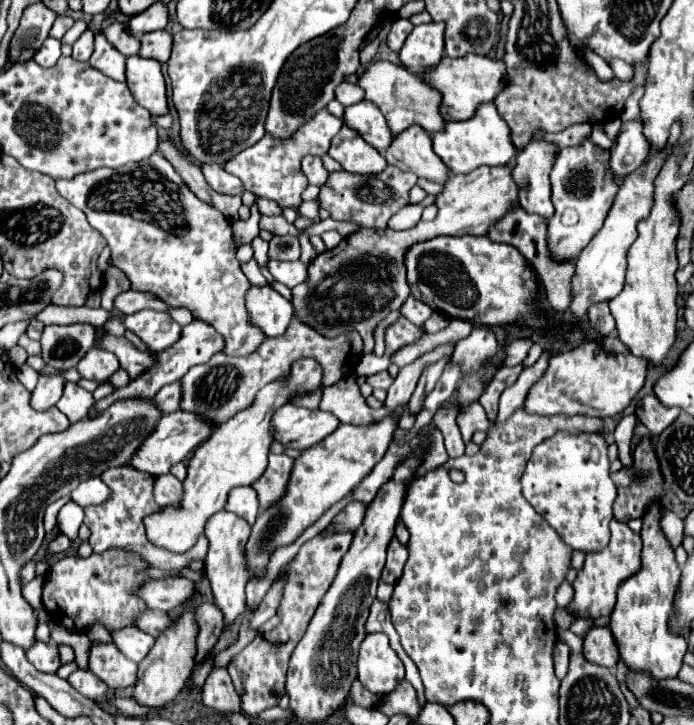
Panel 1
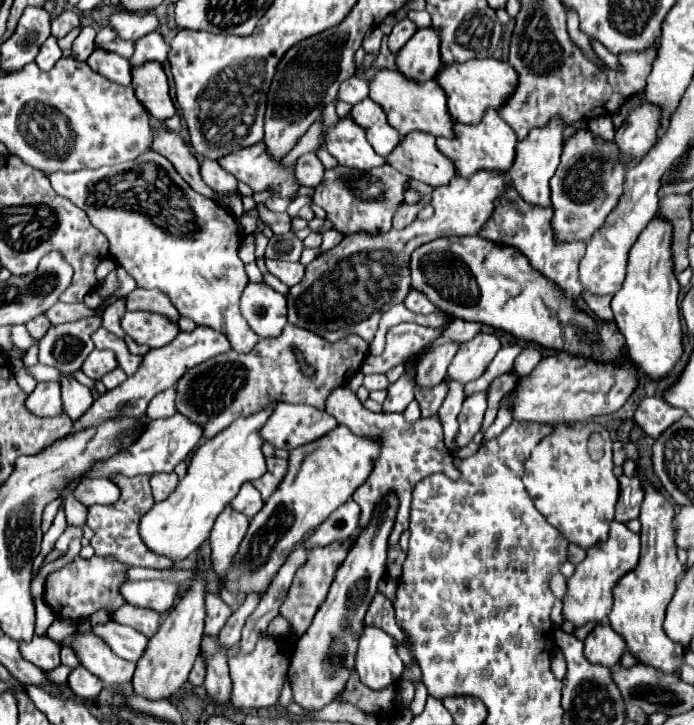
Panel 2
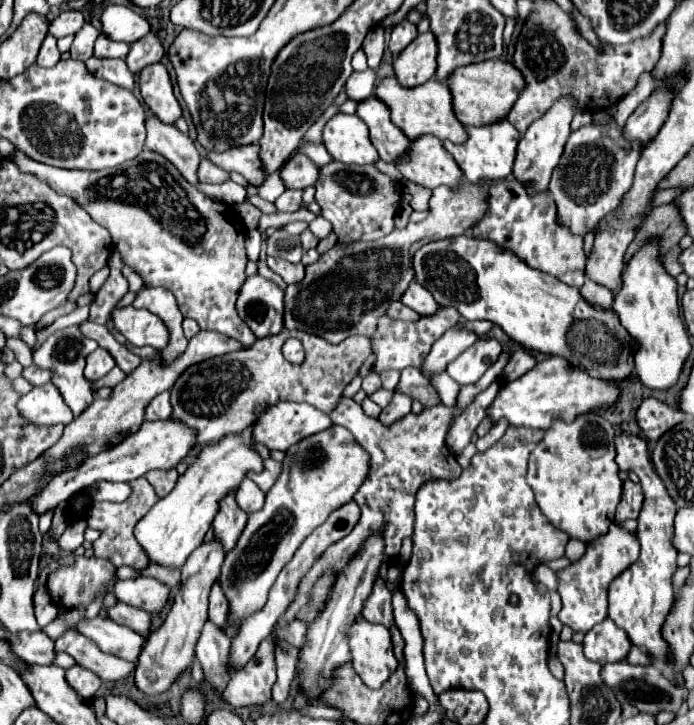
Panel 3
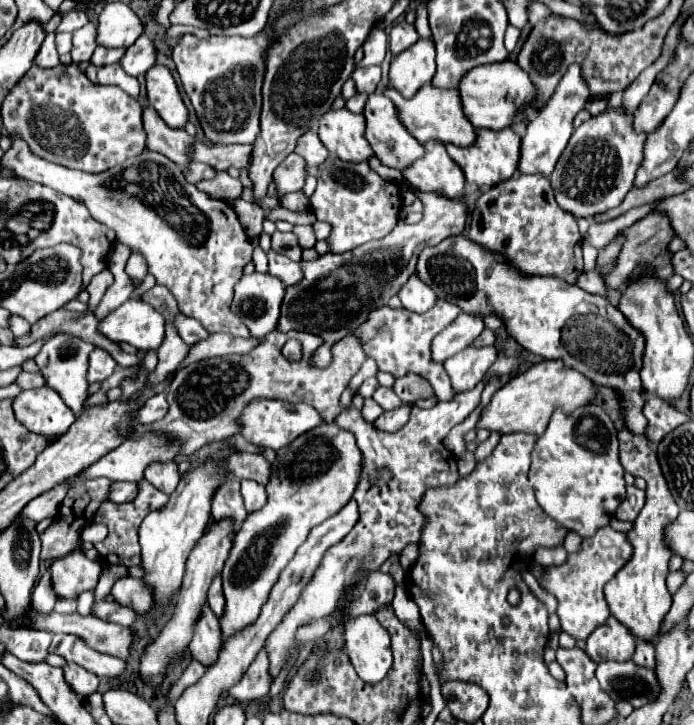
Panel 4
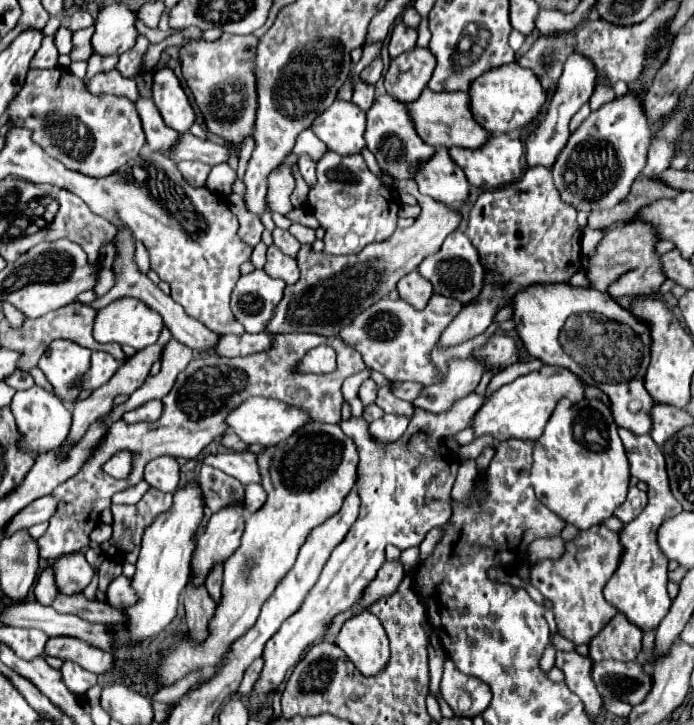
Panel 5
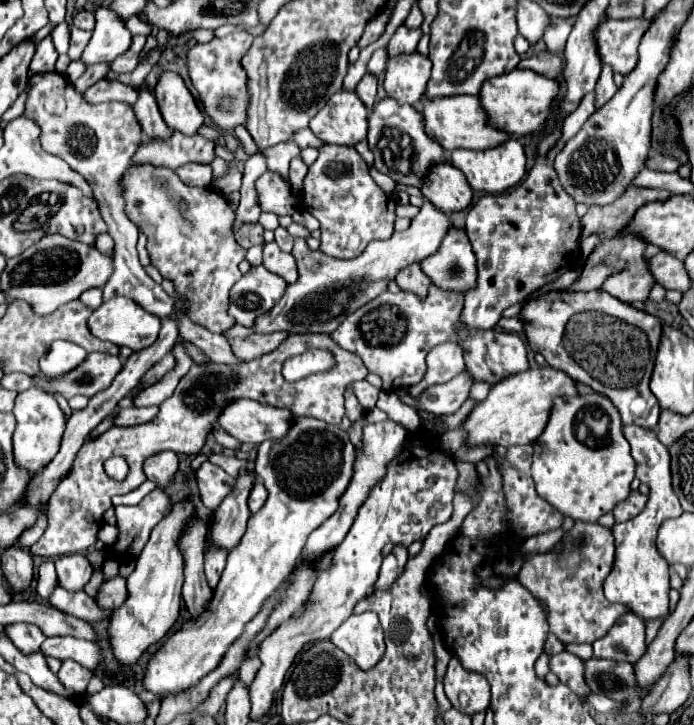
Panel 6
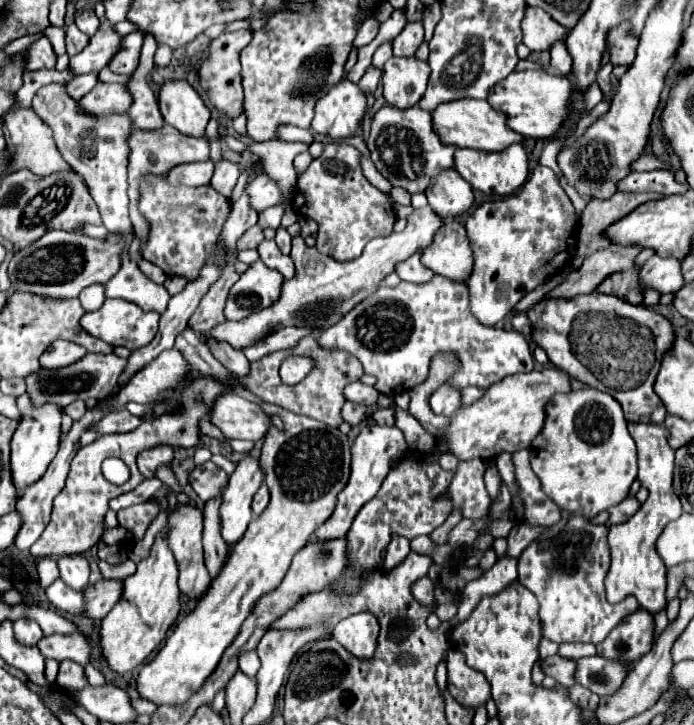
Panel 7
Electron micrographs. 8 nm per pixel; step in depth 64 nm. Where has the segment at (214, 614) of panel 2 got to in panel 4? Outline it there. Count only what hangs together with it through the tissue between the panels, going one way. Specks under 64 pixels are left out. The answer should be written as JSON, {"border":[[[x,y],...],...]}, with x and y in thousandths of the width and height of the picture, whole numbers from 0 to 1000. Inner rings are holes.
{"border":[[[461,585],[461,590],[438,596],[438,601],[421,607],[415,618],[403,618],[398,623],[392,646],[403,668],[392,670],[389,654],[389,665],[383,668],[386,681],[383,698],[378,703],[357,709],[346,734],[340,737],[337,756],[320,786],[323,819],[317,792],[305,800],[300,811],[297,828],[308,847],[317,850],[320,886],[326,886],[331,877],[337,877],[352,863],[369,855],[403,789],[424,770],[429,753],[438,750],[444,734],[452,726],[464,723],[470,714],[481,712],[507,687],[507,679],[519,657],[519,637],[522,637],[519,618],[513,615],[507,599],[496,596],[484,585]]]}

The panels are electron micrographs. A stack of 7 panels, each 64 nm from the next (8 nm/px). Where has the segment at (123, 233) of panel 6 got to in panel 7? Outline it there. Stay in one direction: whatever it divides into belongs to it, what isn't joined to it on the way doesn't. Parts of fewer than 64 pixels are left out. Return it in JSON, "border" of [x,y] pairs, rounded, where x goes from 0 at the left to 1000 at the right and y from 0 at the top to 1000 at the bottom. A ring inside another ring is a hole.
{"border":[[[69,116],[55,124],[46,141],[55,160],[72,171],[78,179],[78,196],[92,215],[92,221],[115,237],[130,259],[135,279],[144,287],[150,312],[159,320],[187,320],[190,306],[184,301],[184,251],[182,251],[182,226],[184,226],[184,185],[190,168],[184,157],[164,157],[156,163],[135,163],[112,152],[110,138],[104,138],[89,116]],[[176,353],[176,370],[173,375],[153,392],[153,408],[156,411],[179,411],[193,419],[199,419],[207,428],[225,428],[228,433],[236,430],[245,406],[236,394],[222,392],[213,386],[190,359],[190,353]]]}

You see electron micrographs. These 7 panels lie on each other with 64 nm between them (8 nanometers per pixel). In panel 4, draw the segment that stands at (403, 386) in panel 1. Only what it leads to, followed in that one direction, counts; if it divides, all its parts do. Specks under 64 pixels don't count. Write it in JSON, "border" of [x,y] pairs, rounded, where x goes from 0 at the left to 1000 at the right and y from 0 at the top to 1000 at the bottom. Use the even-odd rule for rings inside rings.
{"border":[[[582,557],[571,566],[562,566],[562,568],[553,568],[542,582],[539,588],[548,590],[550,596],[573,596],[585,582],[588,582],[588,574],[591,574],[591,557]]]}

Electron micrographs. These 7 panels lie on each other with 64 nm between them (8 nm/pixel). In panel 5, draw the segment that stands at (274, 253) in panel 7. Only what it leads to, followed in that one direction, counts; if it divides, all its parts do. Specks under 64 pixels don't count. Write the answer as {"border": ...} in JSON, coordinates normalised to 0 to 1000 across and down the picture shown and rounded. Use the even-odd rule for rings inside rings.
{"border":[[[395,337],[386,339],[386,359],[380,364],[380,372],[392,383],[406,383],[412,392],[427,392],[427,386],[429,386],[427,356],[406,350]]]}

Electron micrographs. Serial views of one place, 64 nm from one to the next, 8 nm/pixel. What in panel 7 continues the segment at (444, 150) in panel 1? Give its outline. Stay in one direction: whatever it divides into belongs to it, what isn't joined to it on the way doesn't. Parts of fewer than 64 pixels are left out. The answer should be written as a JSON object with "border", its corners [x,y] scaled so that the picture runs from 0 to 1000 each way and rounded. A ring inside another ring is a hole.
{"border":[[[738,199],[723,210],[697,210],[697,207],[674,207],[663,204],[657,210],[657,234],[660,240],[677,251],[683,262],[692,262],[703,270],[735,270],[761,248],[761,215],[749,199]]]}

